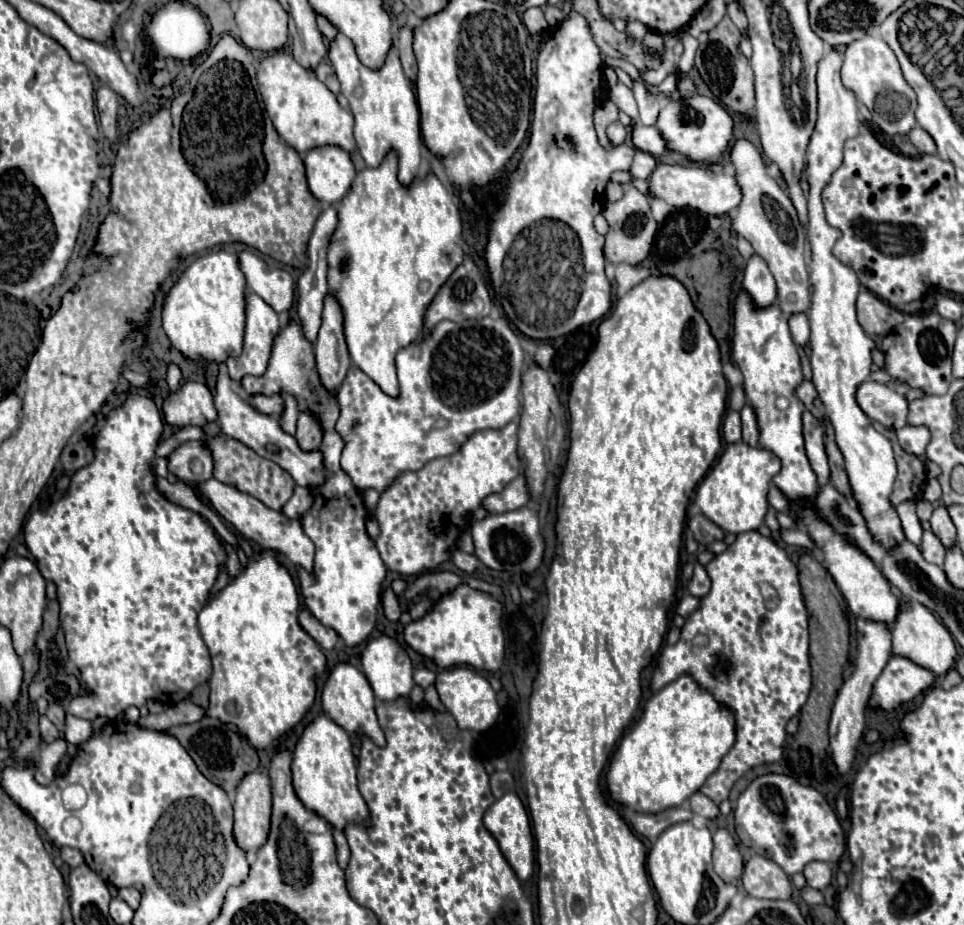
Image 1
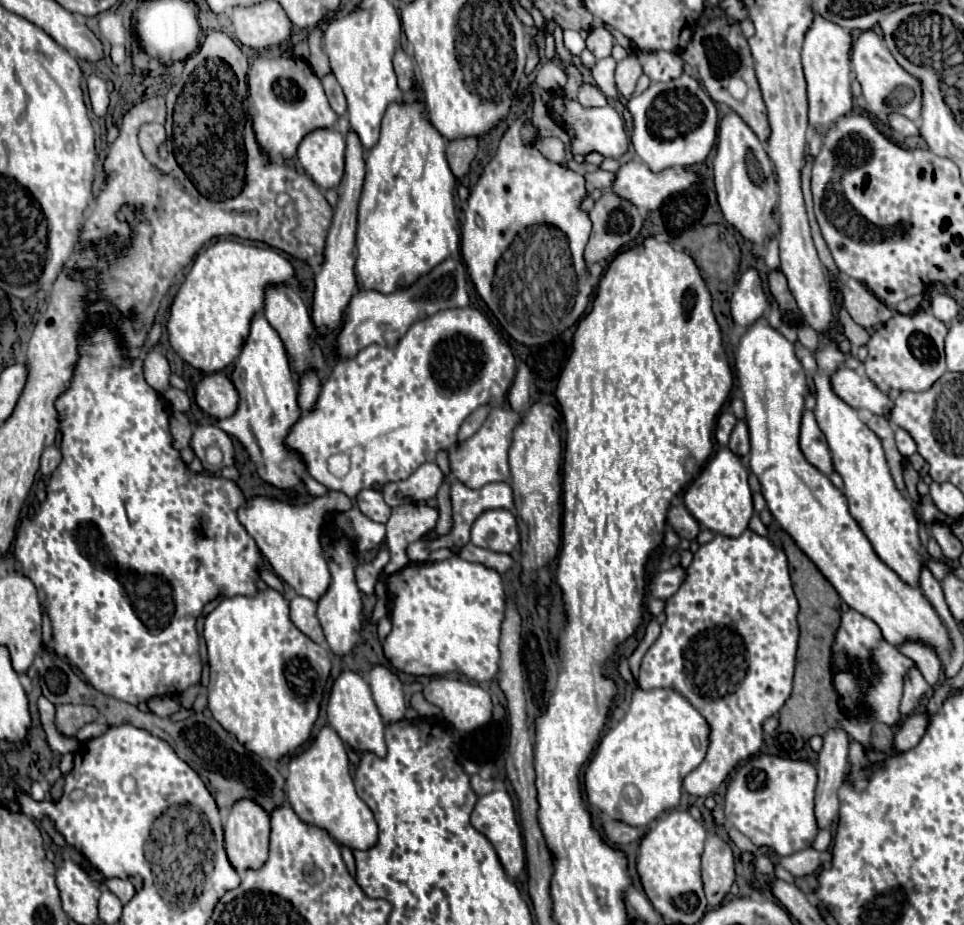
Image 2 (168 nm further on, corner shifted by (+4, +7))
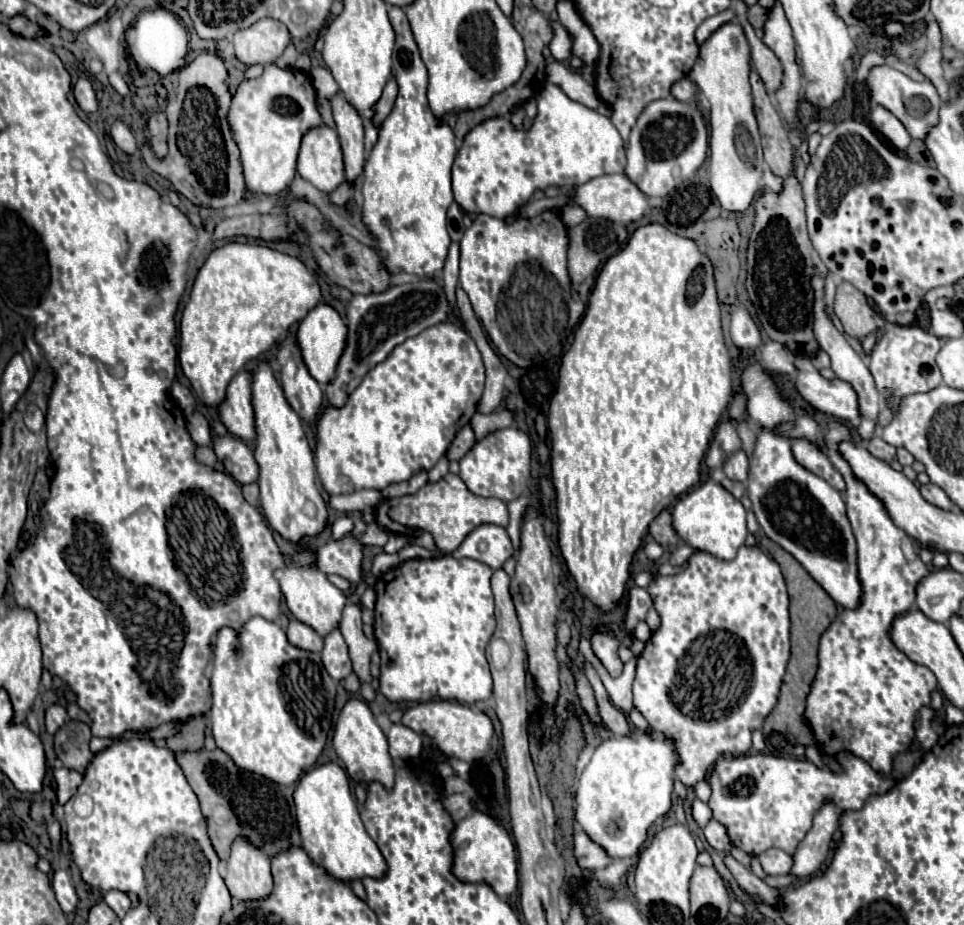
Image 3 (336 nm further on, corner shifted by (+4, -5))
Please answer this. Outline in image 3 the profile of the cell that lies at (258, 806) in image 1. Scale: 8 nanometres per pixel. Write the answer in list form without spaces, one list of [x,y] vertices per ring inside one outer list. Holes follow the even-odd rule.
[[[235,839],[231,857],[225,865],[225,885],[237,901],[259,901],[261,897],[269,897],[273,891],[269,857],[245,839]]]

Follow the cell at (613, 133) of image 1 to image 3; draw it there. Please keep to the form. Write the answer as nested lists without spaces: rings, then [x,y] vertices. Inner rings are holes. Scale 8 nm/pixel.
[[[547,83],[537,95],[537,117],[529,129],[517,129],[507,117],[491,117],[463,137],[451,169],[451,185],[455,203],[469,215],[485,213],[505,219],[535,191],[583,185],[593,177],[623,169],[623,139],[609,117],[571,101],[559,85]]]

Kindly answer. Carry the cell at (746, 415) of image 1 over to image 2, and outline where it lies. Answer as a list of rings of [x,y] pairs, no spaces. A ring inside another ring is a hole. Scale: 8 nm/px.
[[[743,419],[737,421],[733,433],[731,433],[731,441],[729,441],[729,449],[741,457],[749,455],[749,429],[747,423]]]

